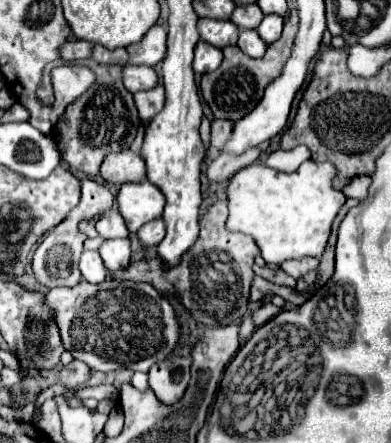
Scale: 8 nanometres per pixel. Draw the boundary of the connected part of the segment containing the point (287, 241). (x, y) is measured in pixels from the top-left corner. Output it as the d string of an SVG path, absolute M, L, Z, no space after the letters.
M314 160L304 162L296 172L290 172L290 174L268 168L262 162L250 164L250 166L242 168L240 172L236 172L236 176L230 180L230 184L226 188L228 208L230 208L226 228L252 236L254 242L258 244L266 264L280 266L282 262L292 260L292 258L306 258L306 256L320 258L326 248L326 242L330 238L332 222L334 222L338 210L342 208L342 204L346 202L346 196L342 192L332 190L334 174L336 174L336 168L330 162L314 162Z

